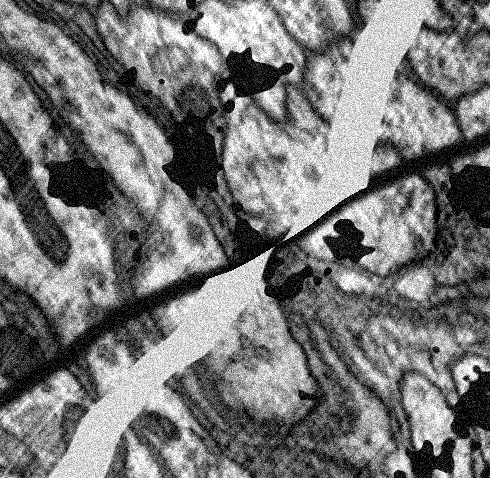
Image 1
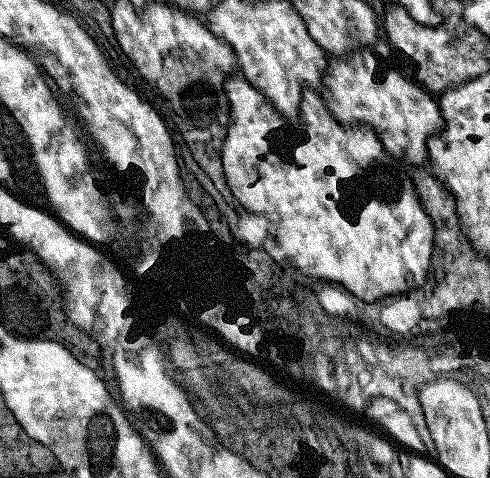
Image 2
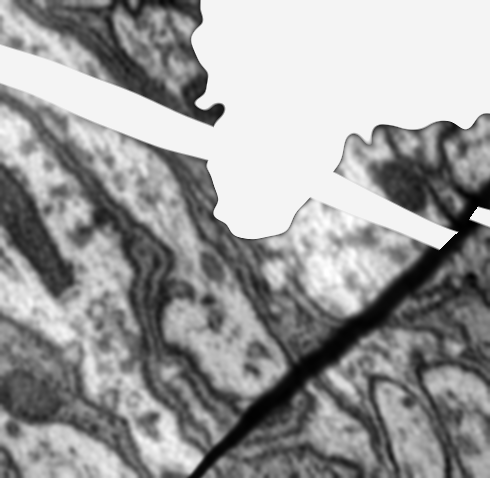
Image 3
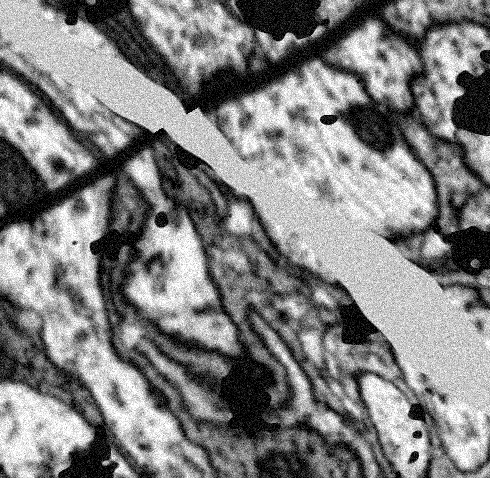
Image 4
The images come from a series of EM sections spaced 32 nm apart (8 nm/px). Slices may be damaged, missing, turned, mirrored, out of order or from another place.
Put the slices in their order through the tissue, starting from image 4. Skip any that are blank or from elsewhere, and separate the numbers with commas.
4, 3, 2, 1

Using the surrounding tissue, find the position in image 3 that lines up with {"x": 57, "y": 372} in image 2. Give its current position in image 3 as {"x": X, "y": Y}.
{"x": 71, "y": 450}

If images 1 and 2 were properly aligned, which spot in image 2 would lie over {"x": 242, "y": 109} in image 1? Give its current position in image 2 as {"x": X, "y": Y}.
{"x": 252, "y": 109}

